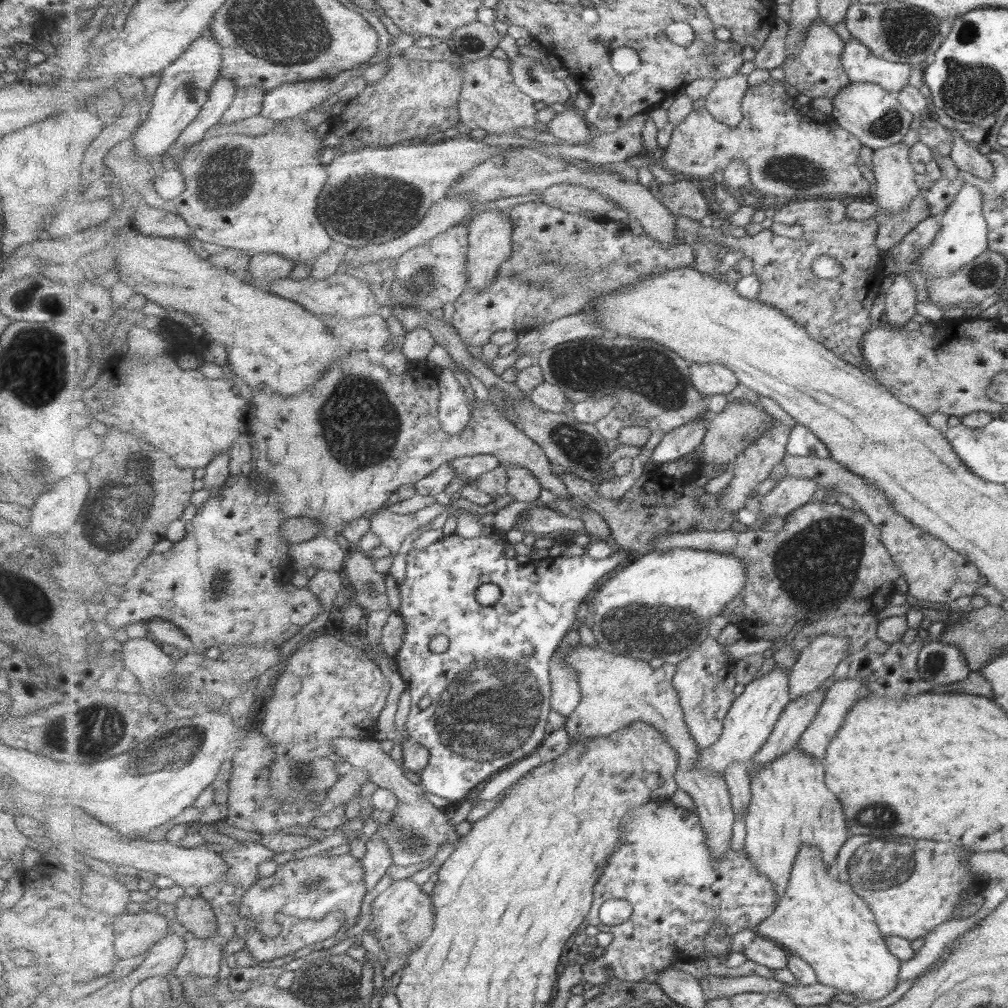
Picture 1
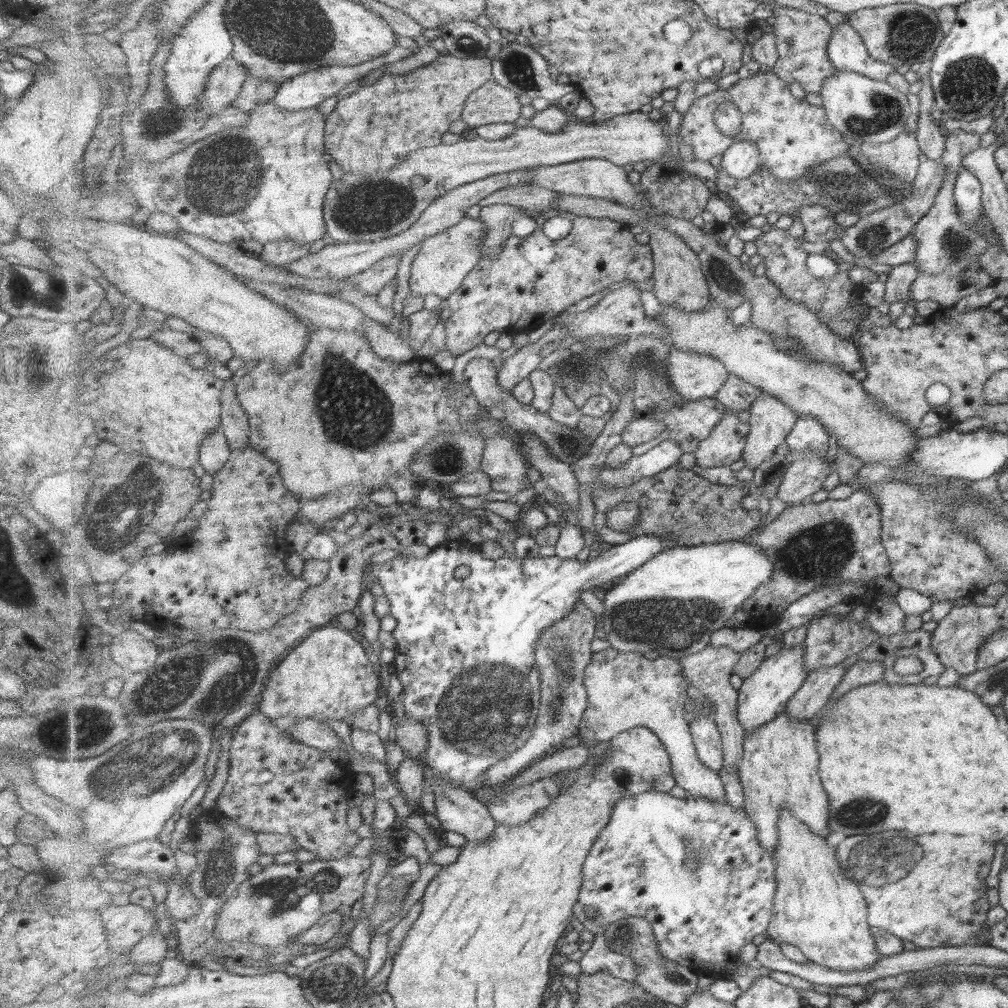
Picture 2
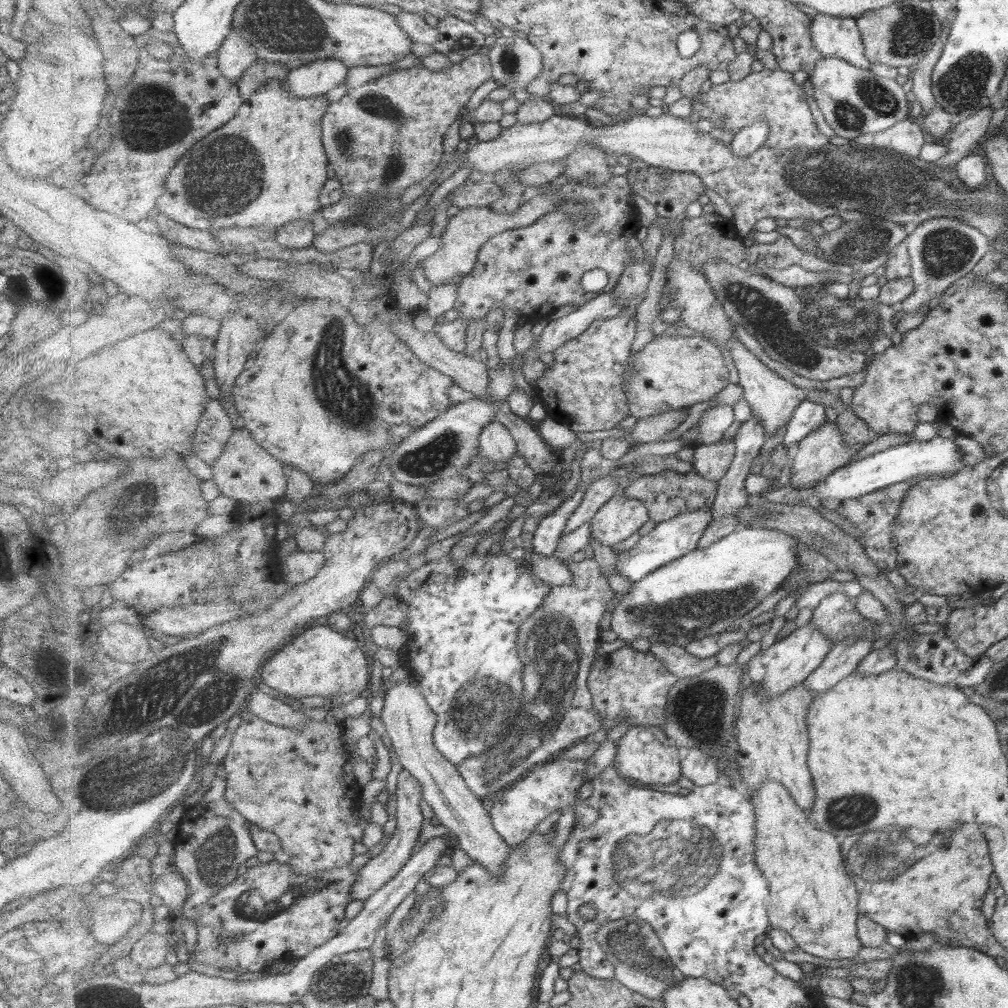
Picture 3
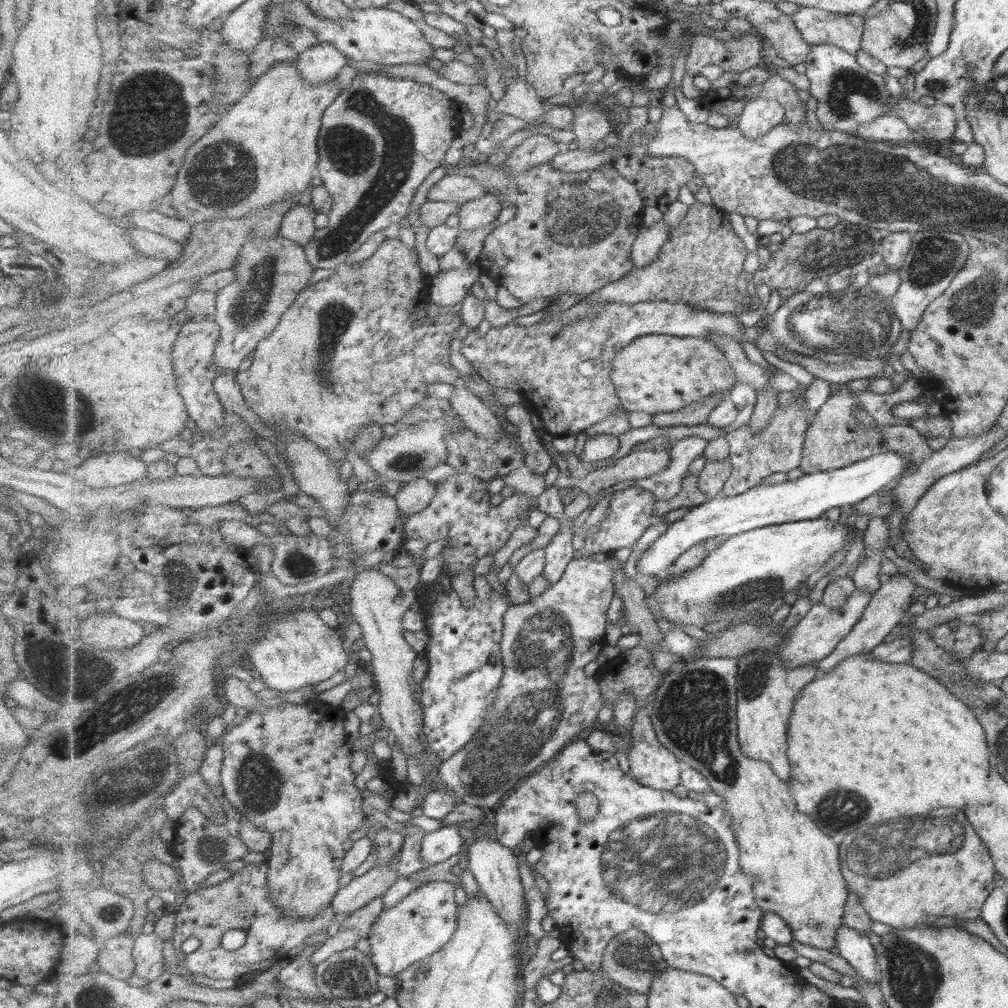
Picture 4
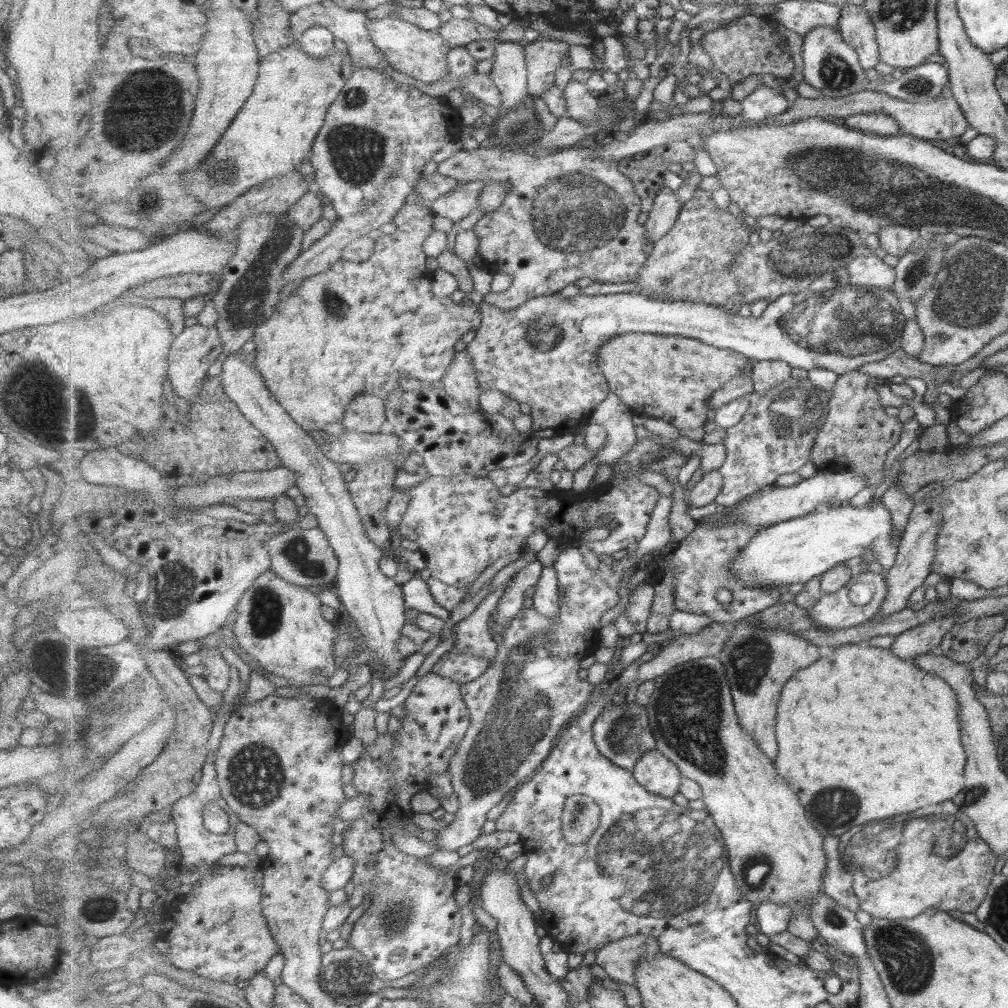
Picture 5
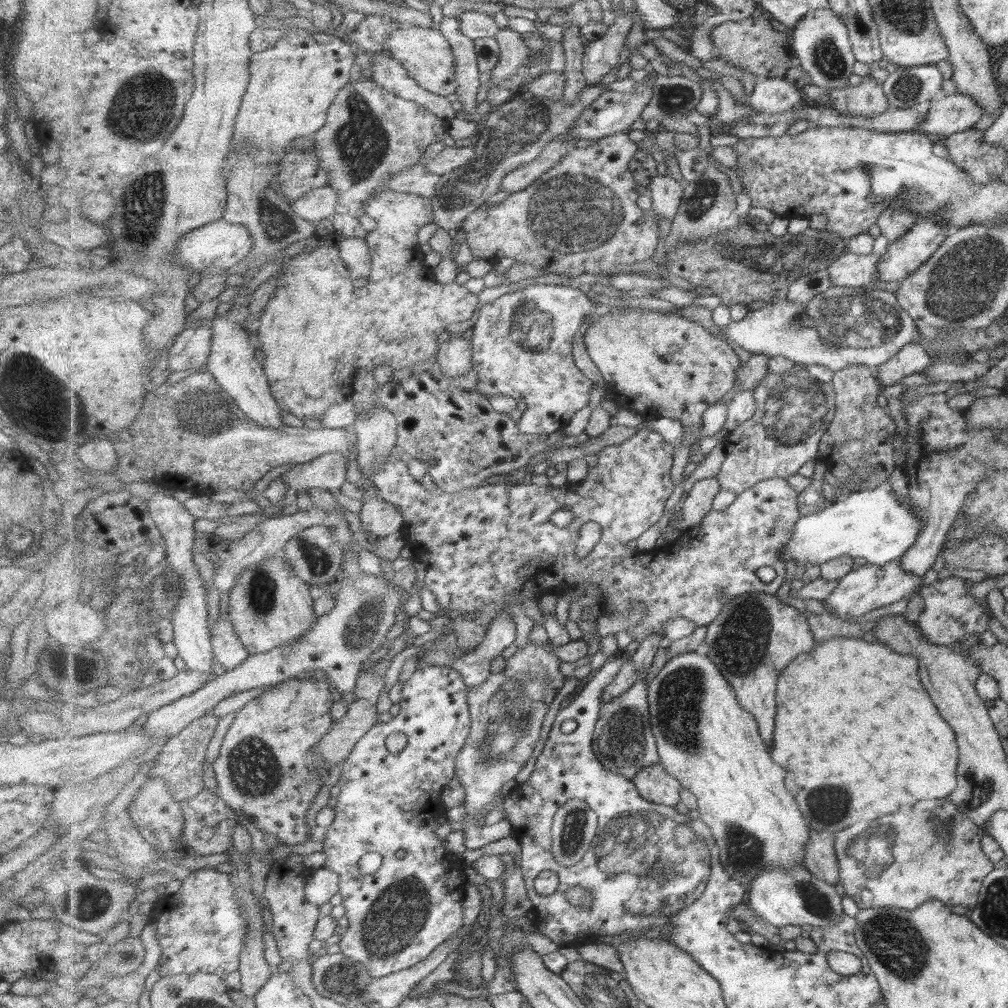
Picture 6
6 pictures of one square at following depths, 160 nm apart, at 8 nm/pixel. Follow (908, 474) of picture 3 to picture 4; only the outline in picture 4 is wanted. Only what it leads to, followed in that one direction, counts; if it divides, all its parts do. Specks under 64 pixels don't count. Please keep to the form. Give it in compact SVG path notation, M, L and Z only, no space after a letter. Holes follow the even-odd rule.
M886 450L841 469L804 474L798 479L773 485L761 484L737 496L717 495L691 508L678 521L669 523L666 531L651 543L649 550L637 561L639 577L644 579L654 574L659 579L665 579L672 562L677 562L683 553L707 539L726 539L764 526L818 519L831 508L839 507L846 511L850 505L891 484L907 471L909 459Z

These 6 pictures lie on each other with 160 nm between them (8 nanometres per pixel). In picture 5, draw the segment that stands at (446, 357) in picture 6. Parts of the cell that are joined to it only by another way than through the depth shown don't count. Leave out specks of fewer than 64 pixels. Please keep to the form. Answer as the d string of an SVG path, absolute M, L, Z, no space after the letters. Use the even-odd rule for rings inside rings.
M466 351L456 353L453 364L448 373L442 378L441 384L453 398L463 406L481 411L480 394L482 390L476 375L476 368L472 356Z

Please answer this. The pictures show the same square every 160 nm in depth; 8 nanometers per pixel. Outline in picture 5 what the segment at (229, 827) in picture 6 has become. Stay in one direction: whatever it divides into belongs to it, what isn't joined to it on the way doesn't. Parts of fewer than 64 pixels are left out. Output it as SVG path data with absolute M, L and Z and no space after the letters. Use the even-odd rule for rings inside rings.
M216 752L214 755L209 754L207 762L204 766L204 775L196 788L195 794L191 798L181 798L172 807L173 822L178 826L178 861L179 867L183 870L190 870L191 868L203 866L203 864L216 865L217 860L225 854L238 851L238 844L236 843L236 829L235 827L241 821L239 816L227 805L227 802L221 796L222 788L218 781L218 774L216 771L215 761L217 760ZM209 803L215 803L220 809L223 809L230 818L230 829L224 834L213 834L203 825L203 810Z

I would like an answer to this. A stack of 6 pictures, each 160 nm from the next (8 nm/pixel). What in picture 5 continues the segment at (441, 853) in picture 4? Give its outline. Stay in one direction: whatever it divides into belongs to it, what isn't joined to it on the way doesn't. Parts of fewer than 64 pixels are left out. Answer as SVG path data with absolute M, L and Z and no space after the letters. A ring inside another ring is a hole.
M660 495L646 535L638 542L638 549L632 557L627 554L611 565L601 562L597 571L593 571L583 560L582 547L576 545L562 548L552 564L552 568L557 572L559 587L565 593L565 597L560 598L560 616L549 618L537 612L533 606L531 609L522 608L506 628L503 643L498 645L497 659L491 668L481 678L462 686L461 694L472 714L472 721L468 734L461 741L448 770L460 807L454 820L439 830L434 845L437 850L456 851L467 844L473 844L483 834L489 810L495 808L503 800L503 796L510 792L511 788L515 788L523 778L531 776L540 768L543 761L552 753L561 732L569 730L567 726L573 724L578 714L589 706L591 698L599 688L579 679L579 662L593 656L594 651L599 648L601 644L599 620L609 608L613 608L619 602L619 582L623 574L631 567L636 569L637 562L645 554L665 550L669 542L672 542L673 531L669 526L669 514L673 503L673 495L670 497Z

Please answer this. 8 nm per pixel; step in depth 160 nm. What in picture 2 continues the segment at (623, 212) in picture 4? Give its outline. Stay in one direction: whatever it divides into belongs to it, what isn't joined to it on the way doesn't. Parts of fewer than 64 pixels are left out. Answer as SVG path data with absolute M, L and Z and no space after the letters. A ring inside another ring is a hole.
M564 213L565 218L571 220L573 227L571 235L562 240L551 240L545 236L542 218L536 220L538 227L531 235L520 238L511 235L503 244L503 252L497 260L482 258L478 268L473 269L458 288L447 299L446 304L452 311L452 315L445 321L446 348L455 356L461 356L475 346L483 344L489 334L508 328L519 328L527 331L532 328L533 316L540 315L538 324L563 313L569 306L599 294L607 288L611 288L615 282L629 280L633 282L645 282L654 276L654 253L649 243L639 244L635 240L635 234L626 223L616 222L609 218L591 218L572 213Z

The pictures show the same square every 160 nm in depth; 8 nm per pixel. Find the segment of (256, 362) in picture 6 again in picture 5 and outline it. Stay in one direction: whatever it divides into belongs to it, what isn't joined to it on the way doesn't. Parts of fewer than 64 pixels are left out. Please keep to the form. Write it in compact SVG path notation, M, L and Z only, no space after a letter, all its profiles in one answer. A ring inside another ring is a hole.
M222 354L219 360L222 362L222 372L219 374L224 386L225 392L237 403L239 410L262 432L262 434L273 443L279 454L279 461L285 464L286 468L291 471L298 472L296 486L301 490L305 498L305 505L309 512L315 514L319 521L319 528L327 535L331 546L334 548L335 554L340 562L338 575L334 584L338 588L338 598L344 604L343 611L349 614L354 624L361 634L368 640L366 650L375 653L372 665L376 664L381 668L387 678L397 676L397 673L403 668L407 657L401 656L397 652L397 642L401 638L401 628L403 624L409 622L405 616L405 595L403 587L394 577L385 576L380 567L380 562L385 558L384 552L380 546L377 546L372 539L369 538L364 522L362 521L360 511L356 507L353 500L352 492L349 489L350 483L343 480L339 464L325 457L320 445L315 442L315 435L306 431L300 423L298 423L285 407L276 399L276 396L269 390L262 374L255 368L253 364L243 362L243 354Z

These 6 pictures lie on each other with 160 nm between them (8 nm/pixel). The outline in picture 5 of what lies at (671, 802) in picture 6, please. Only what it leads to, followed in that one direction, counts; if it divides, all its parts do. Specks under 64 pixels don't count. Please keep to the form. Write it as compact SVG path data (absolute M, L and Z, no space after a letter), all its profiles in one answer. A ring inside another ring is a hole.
M657 748L646 752L632 773L647 791L669 799L680 792L685 777L679 767Z

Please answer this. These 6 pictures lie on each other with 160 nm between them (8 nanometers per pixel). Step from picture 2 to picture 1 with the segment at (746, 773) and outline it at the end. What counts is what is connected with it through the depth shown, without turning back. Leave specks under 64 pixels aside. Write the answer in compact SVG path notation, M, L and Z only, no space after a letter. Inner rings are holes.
M799 744L750 776L753 799L745 820L747 830L745 846L757 870L774 882L779 898L788 889L793 865L796 863L801 845L813 845L821 849L826 867L834 870L835 858L845 844L845 840L851 836L849 824L845 820L845 810L837 795L827 787L825 777L826 769L822 760L802 751Z

